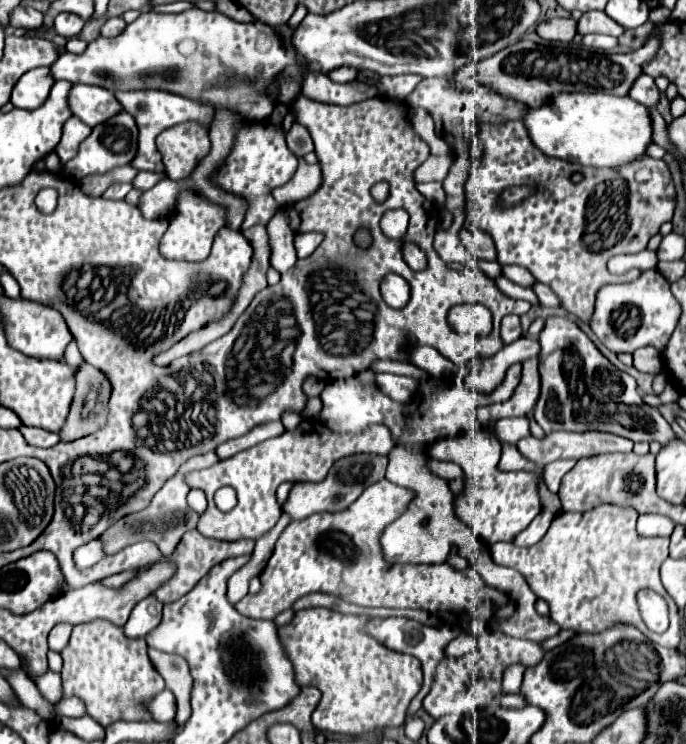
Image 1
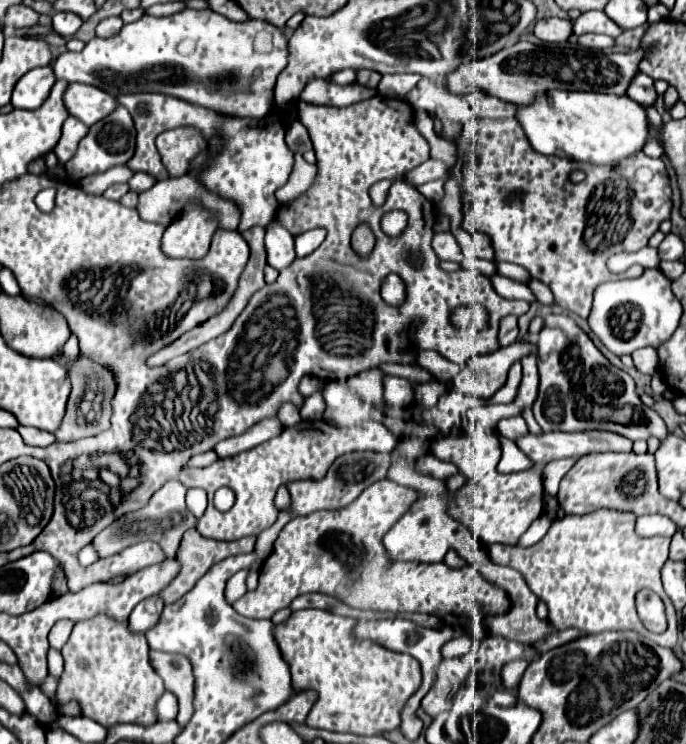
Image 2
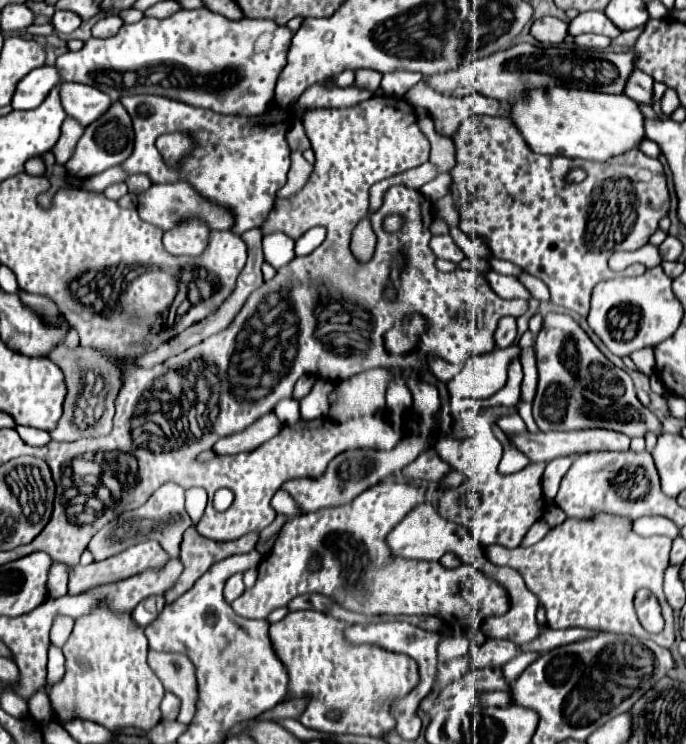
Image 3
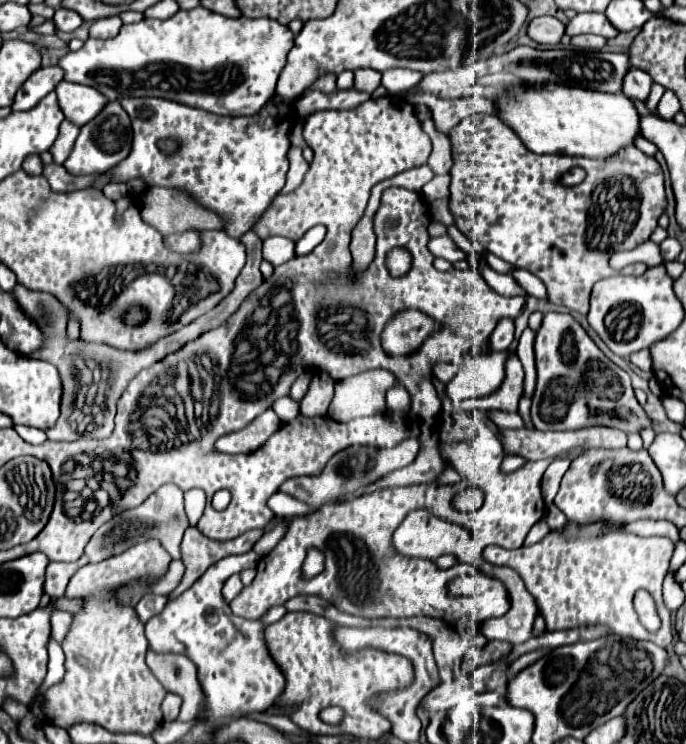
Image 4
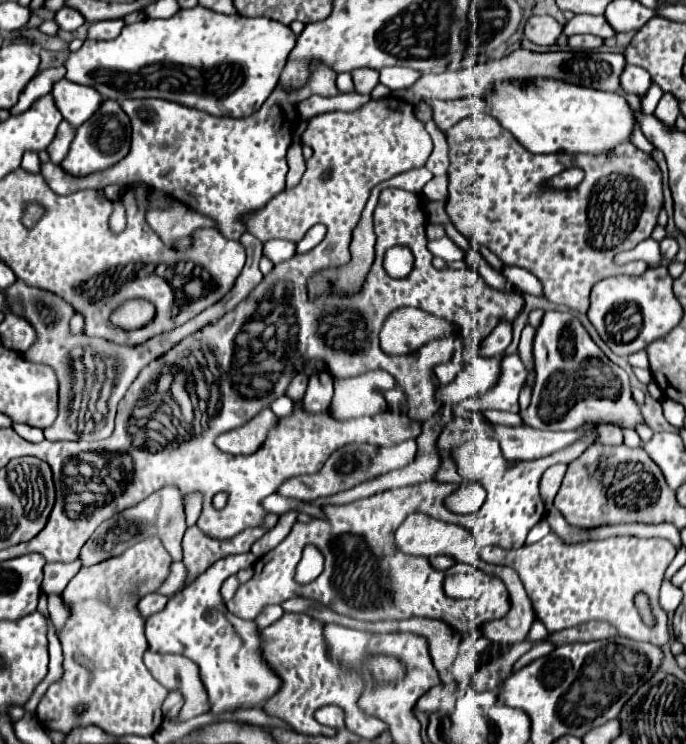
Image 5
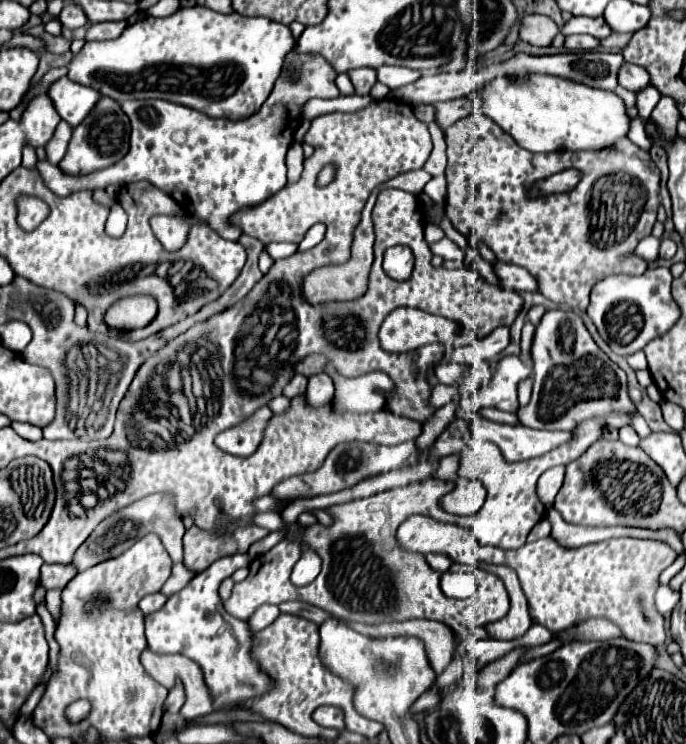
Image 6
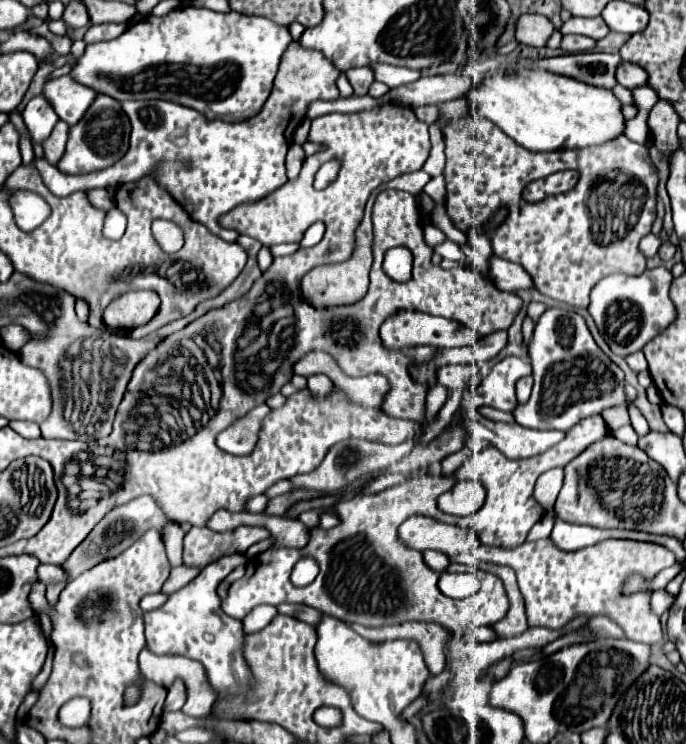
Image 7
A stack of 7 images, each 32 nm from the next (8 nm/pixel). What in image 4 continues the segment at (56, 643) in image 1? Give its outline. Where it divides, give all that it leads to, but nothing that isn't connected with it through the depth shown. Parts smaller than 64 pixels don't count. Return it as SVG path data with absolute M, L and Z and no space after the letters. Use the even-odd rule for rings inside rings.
M54 610L51 617L51 636L62 640L64 634L68 632L66 628L70 626L70 622L72 622L72 616L68 612Z

